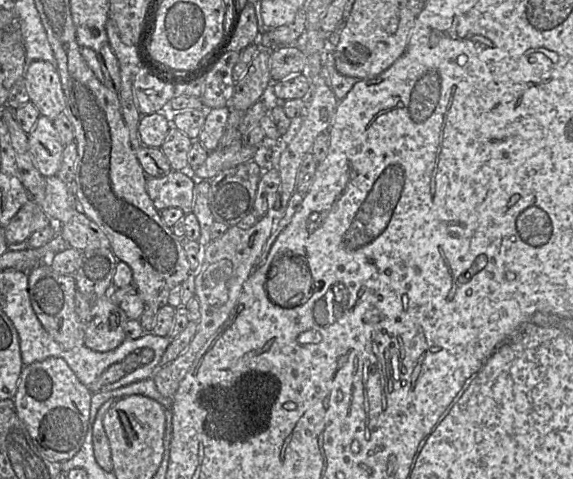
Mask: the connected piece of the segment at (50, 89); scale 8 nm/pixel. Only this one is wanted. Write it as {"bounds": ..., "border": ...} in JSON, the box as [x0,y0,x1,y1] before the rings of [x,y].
{"bounds":[23,61,66,120],"border":[[[46,61],[28,63],[23,78],[32,104],[42,116],[55,120],[66,108],[57,67]]]}

